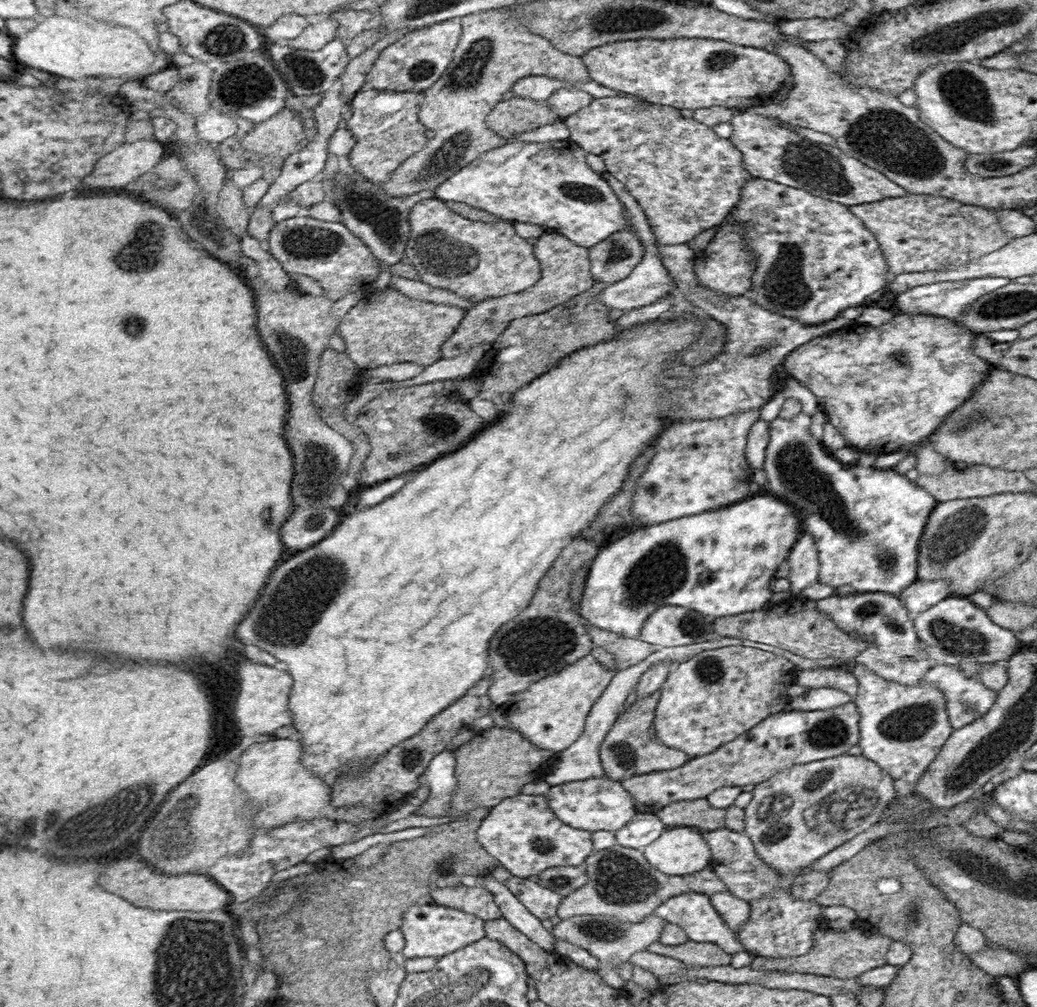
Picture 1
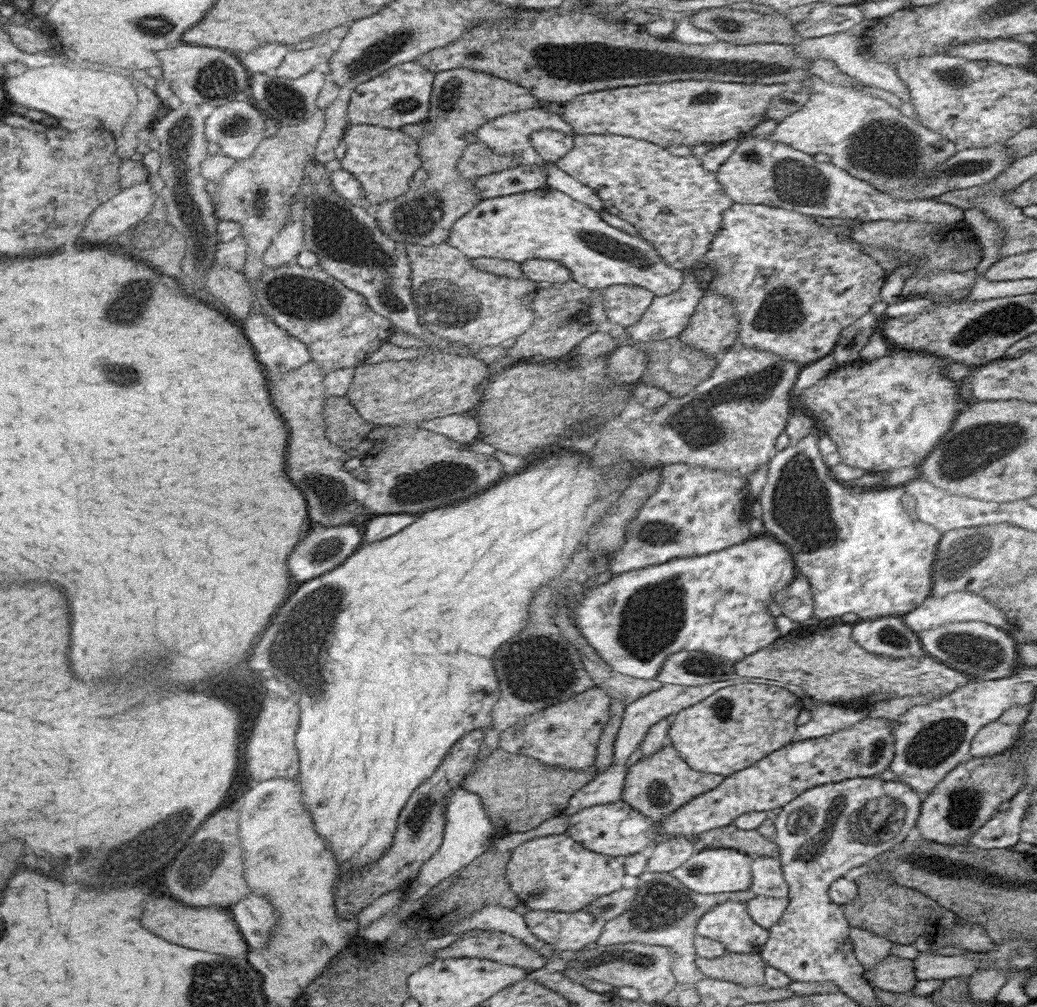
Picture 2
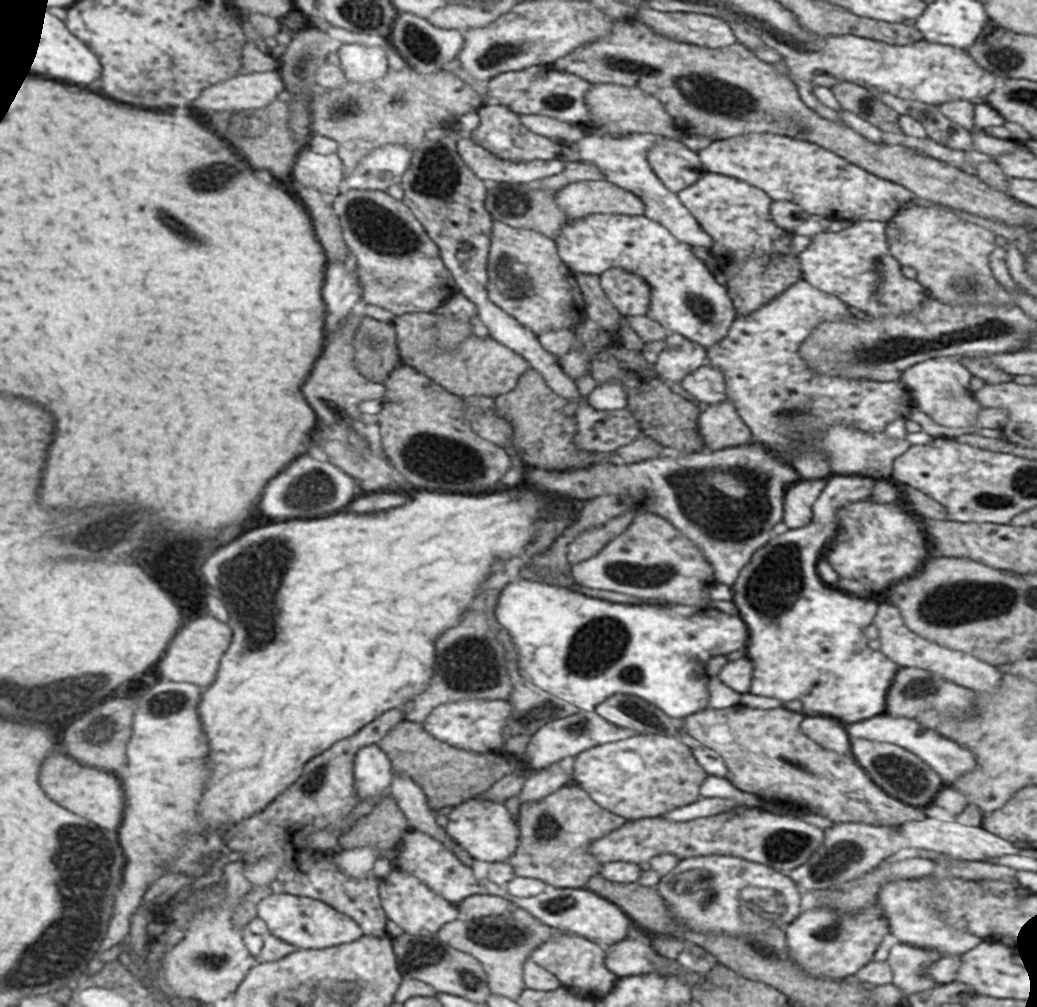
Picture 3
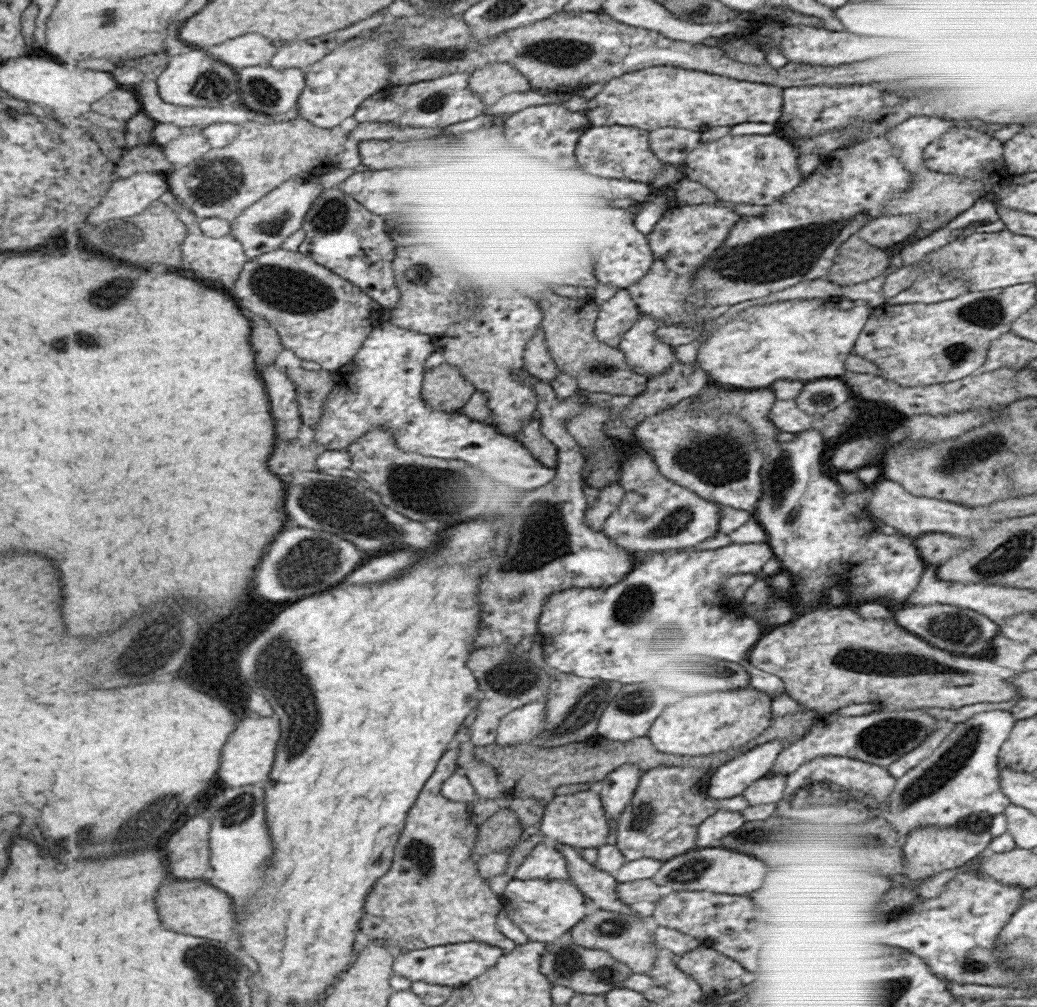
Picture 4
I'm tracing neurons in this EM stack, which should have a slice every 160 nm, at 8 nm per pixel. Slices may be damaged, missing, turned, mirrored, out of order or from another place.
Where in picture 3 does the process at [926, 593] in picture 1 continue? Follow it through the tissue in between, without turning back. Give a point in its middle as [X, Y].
[945, 757]

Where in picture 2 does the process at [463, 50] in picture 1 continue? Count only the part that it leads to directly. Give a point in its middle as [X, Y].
[462, 99]

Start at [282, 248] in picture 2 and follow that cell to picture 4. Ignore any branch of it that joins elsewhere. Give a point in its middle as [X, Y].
[266, 227]

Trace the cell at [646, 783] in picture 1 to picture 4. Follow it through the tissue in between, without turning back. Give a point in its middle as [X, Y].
[880, 738]

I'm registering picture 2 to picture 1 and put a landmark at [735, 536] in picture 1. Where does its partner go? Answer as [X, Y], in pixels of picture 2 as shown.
[745, 575]

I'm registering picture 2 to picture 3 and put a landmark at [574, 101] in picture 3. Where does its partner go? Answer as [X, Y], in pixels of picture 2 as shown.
[427, 97]

